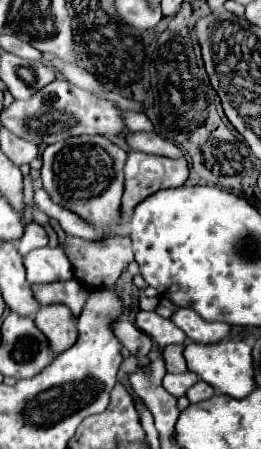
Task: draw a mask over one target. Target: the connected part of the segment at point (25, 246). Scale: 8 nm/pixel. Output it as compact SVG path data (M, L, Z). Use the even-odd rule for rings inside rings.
M32 221L32 223L26 225L24 237L18 239L18 253L26 255L28 251L32 251L36 247L46 247L46 245L48 245L48 233L46 233L46 229L40 223Z

